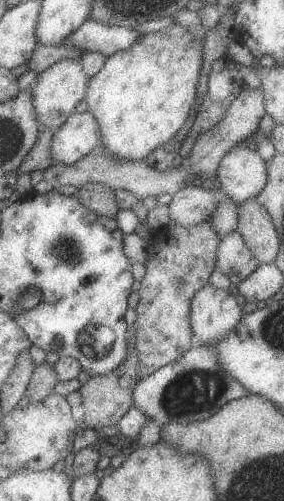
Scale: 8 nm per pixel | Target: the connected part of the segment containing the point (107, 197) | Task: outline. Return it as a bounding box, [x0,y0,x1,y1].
[79,183,120,217]

